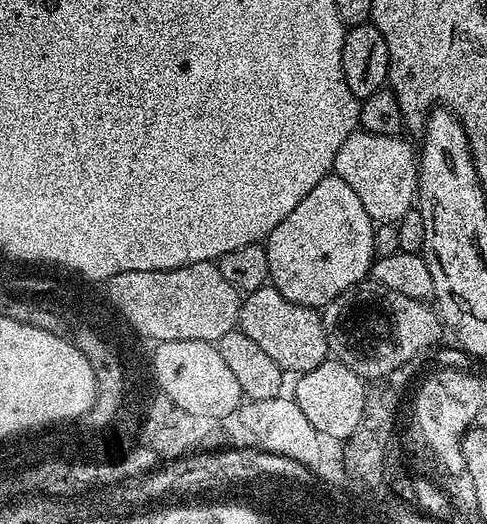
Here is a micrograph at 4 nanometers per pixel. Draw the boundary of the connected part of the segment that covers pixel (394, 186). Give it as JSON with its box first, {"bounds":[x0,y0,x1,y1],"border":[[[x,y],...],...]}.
{"bounds":[332,128,419,223],"border":[[[360,128],[353,131],[351,136],[347,136],[347,140],[343,140],[343,148],[339,148],[339,153],[335,155],[335,164],[333,165],[332,173],[338,174],[343,181],[355,191],[355,196],[359,196],[359,200],[363,200],[363,208],[367,208],[367,216],[373,218],[374,223],[399,223],[403,220],[403,216],[407,216],[409,210],[414,209],[415,199],[417,197],[417,164],[419,161],[418,151],[409,142],[404,142],[404,137],[398,136],[392,138],[391,136],[379,136],[372,134]]]}

